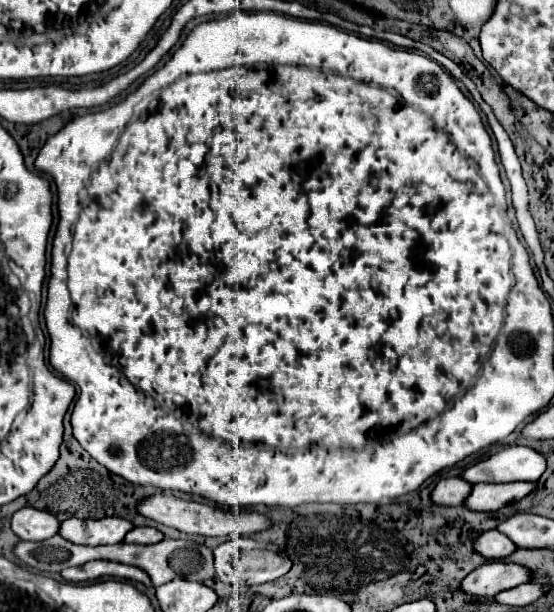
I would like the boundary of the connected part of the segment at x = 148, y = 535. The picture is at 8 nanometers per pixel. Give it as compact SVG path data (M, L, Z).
M134 528L124 538L124 542L132 542L132 544L158 544L162 540L164 534L158 532L156 528Z

